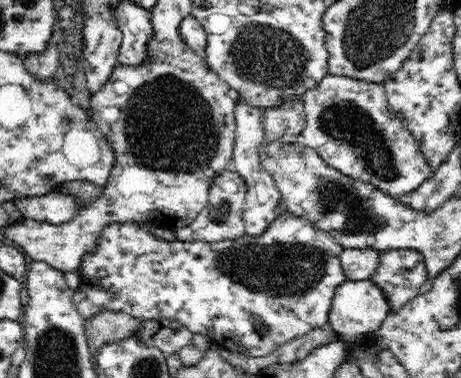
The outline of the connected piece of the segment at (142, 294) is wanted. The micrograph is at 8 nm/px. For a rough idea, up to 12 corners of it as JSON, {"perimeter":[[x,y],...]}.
{"perimeter":[[108,222],[71,296],[246,356],[331,325],[343,247]]}

